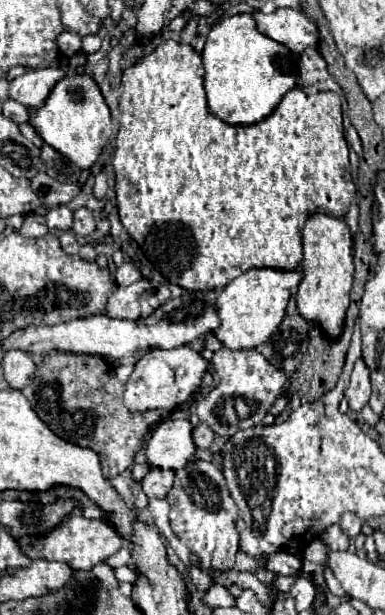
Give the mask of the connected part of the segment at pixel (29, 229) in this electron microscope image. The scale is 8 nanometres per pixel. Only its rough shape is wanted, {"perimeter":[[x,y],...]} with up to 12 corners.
{"perimeter":[[28,215],[20,233],[24,237],[44,237],[48,233],[42,215]]}

